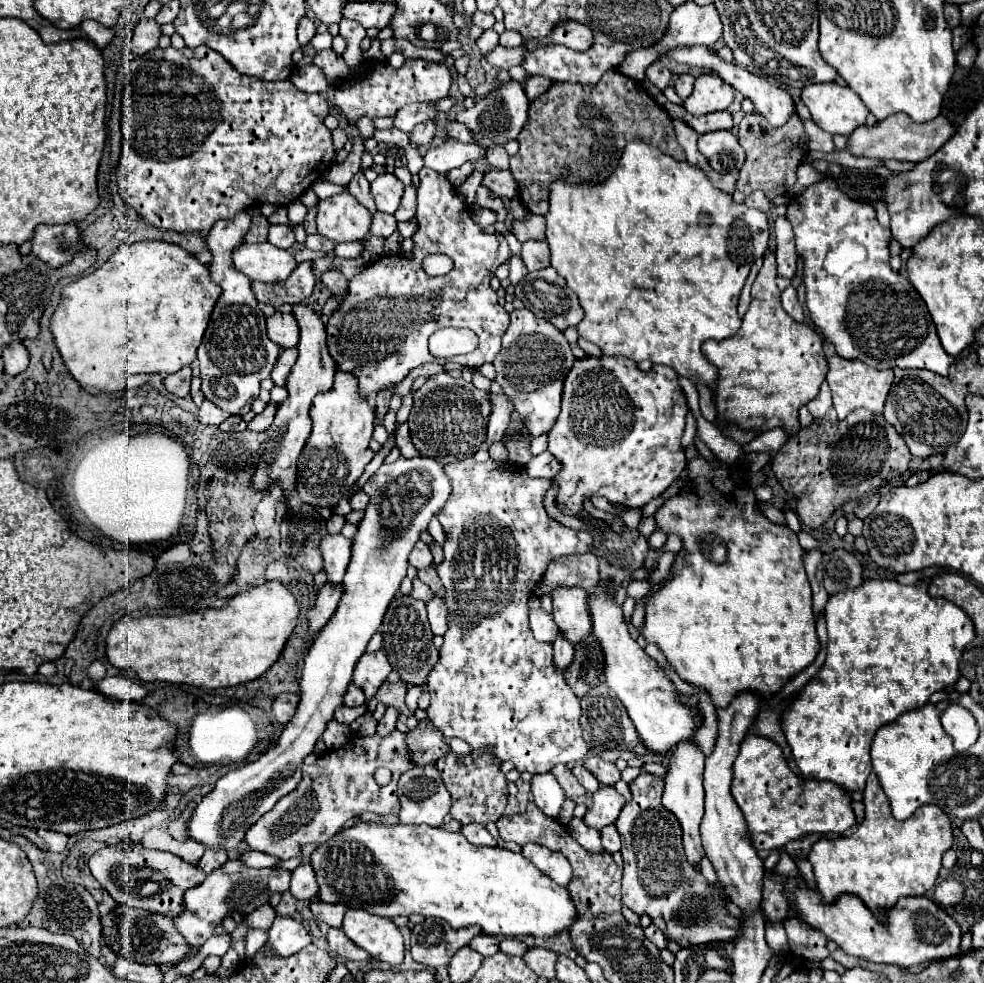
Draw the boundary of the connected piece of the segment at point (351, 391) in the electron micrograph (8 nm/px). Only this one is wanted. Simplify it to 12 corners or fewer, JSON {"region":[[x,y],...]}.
{"region":[[351,374],[313,400],[297,492],[331,508],[373,460]]}

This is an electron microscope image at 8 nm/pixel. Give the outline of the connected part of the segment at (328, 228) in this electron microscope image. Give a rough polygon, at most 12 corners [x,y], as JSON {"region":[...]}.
{"region":[[349,192],[317,204],[317,232],[357,242],[371,212]]}

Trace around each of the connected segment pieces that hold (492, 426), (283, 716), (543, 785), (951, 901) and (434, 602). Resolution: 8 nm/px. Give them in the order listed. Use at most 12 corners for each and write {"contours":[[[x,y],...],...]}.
{"contours":[[[489,394],[487,446],[501,442],[513,404],[505,394]],[[297,694],[277,696],[271,708],[275,722],[287,724],[293,716]],[[549,772],[531,782],[537,808],[557,820],[565,794]],[[953,878],[935,886],[935,902],[943,908],[959,904],[961,884]],[[439,596],[427,602],[429,624],[435,636],[449,630],[447,606]]]}

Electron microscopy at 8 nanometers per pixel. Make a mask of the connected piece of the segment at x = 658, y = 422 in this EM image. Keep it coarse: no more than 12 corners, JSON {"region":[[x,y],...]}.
{"region":[[575,360],[547,452],[557,510],[643,508],[679,478],[677,372]]}

